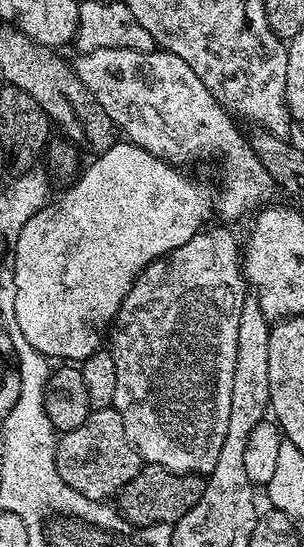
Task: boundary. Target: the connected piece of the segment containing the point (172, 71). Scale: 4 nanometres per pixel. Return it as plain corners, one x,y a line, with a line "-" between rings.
93,48
82,51
78,57
79,59
73,62
75,74
97,100
97,104
105,108
105,116
109,116
112,127
126,141
145,148
145,152
149,152
154,158
170,162
172,166
180,168
187,168
190,162
199,162
202,158
212,158
213,161
219,162
217,214
219,210
221,217
243,218
247,213
250,215
258,211
260,207
274,199
271,197
277,194
275,181
253,152
248,135
242,134
235,127
236,119
212,96
209,88
205,88
205,84
197,80
197,72
193,72
193,68
189,68
189,64
181,60
181,56
173,56
173,52
158,48
154,50

